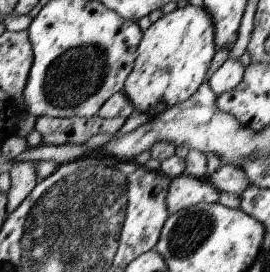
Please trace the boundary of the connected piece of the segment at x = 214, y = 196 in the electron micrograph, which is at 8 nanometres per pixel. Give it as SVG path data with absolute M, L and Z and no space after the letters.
M184 173L171 178L166 195L166 207L168 215L174 215L200 202L216 203L219 198L220 192L207 179L196 179Z

